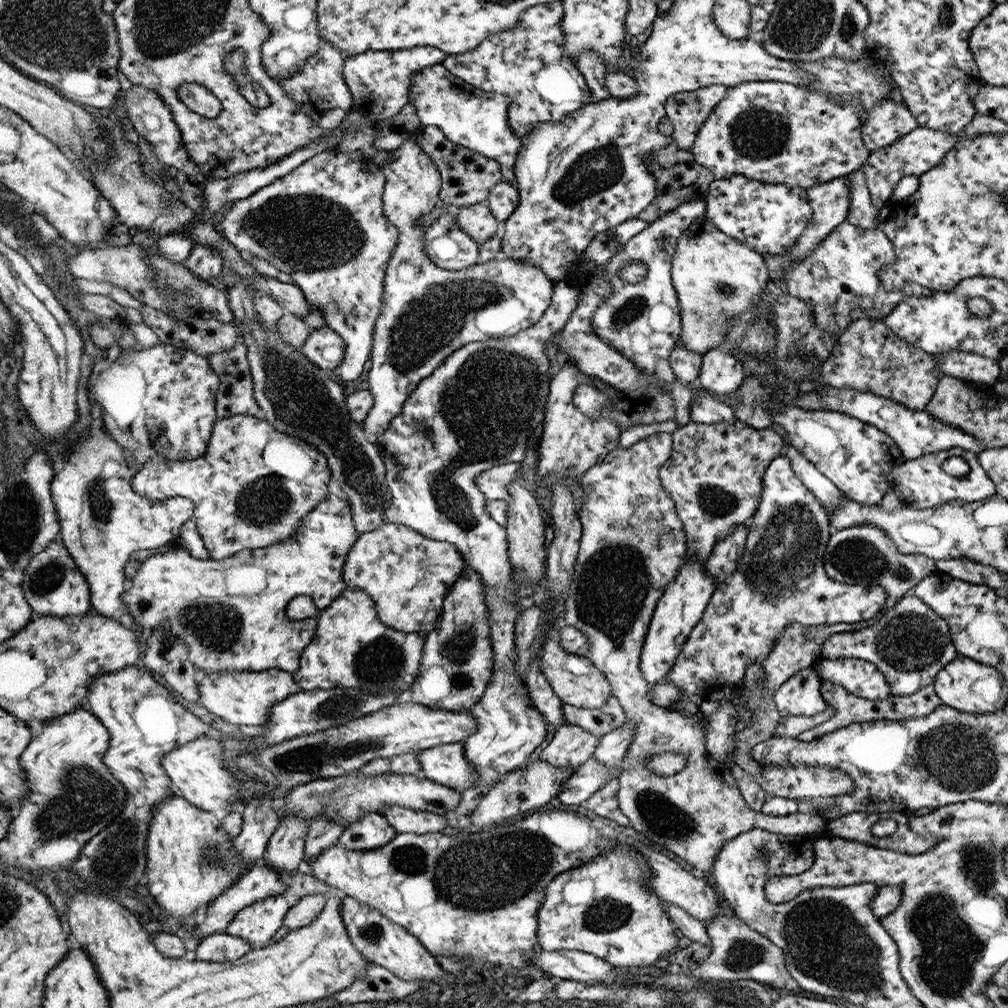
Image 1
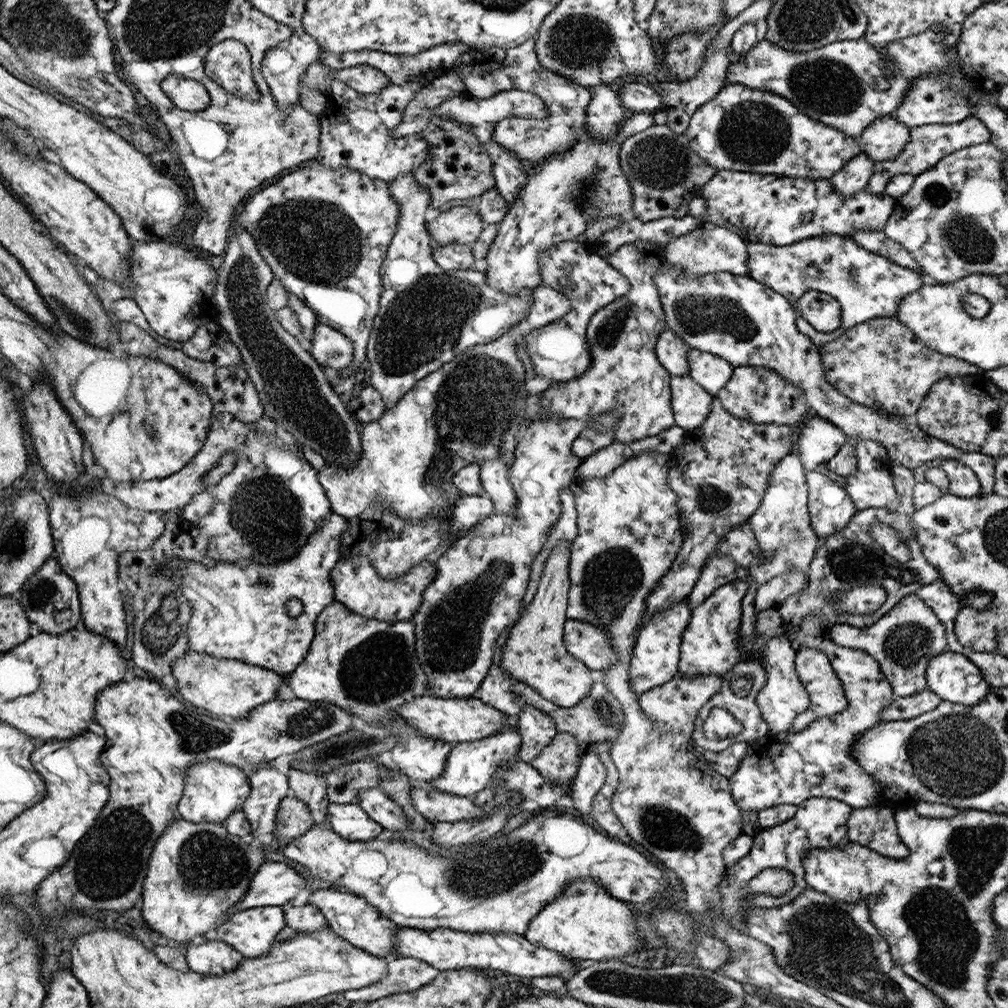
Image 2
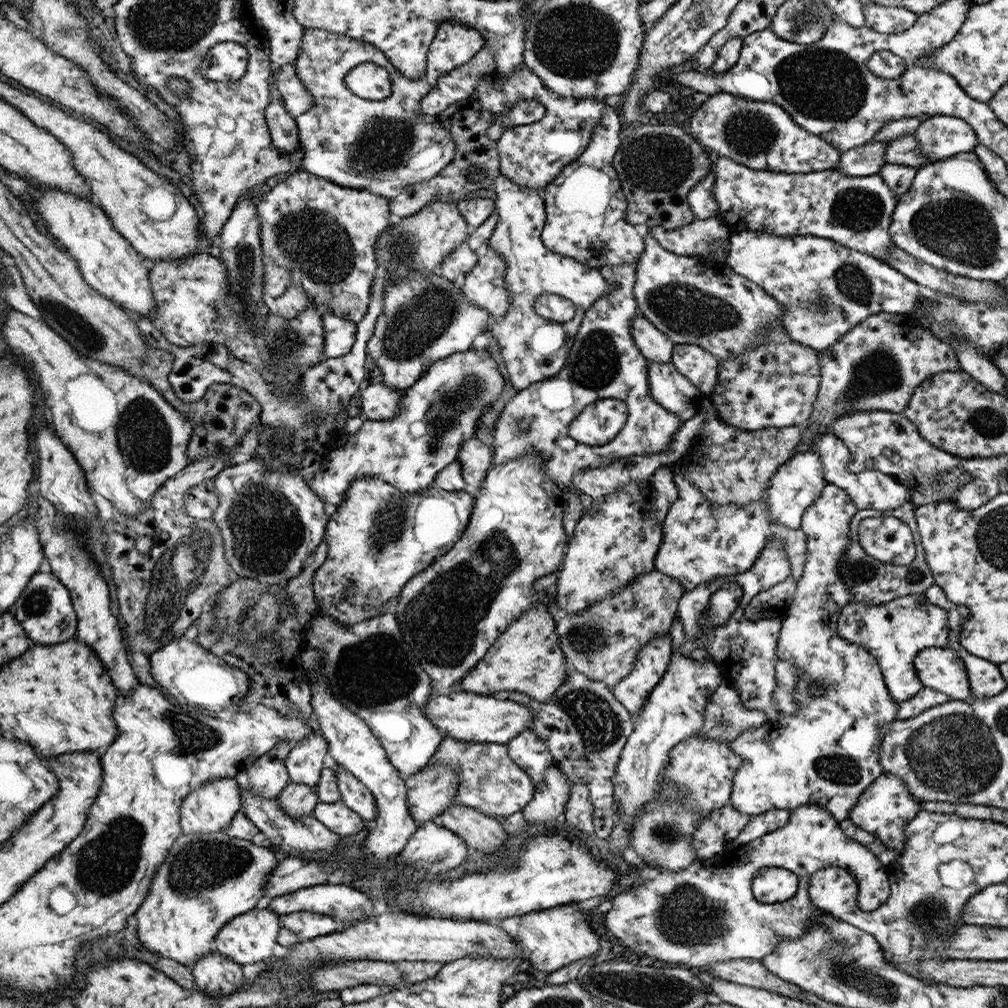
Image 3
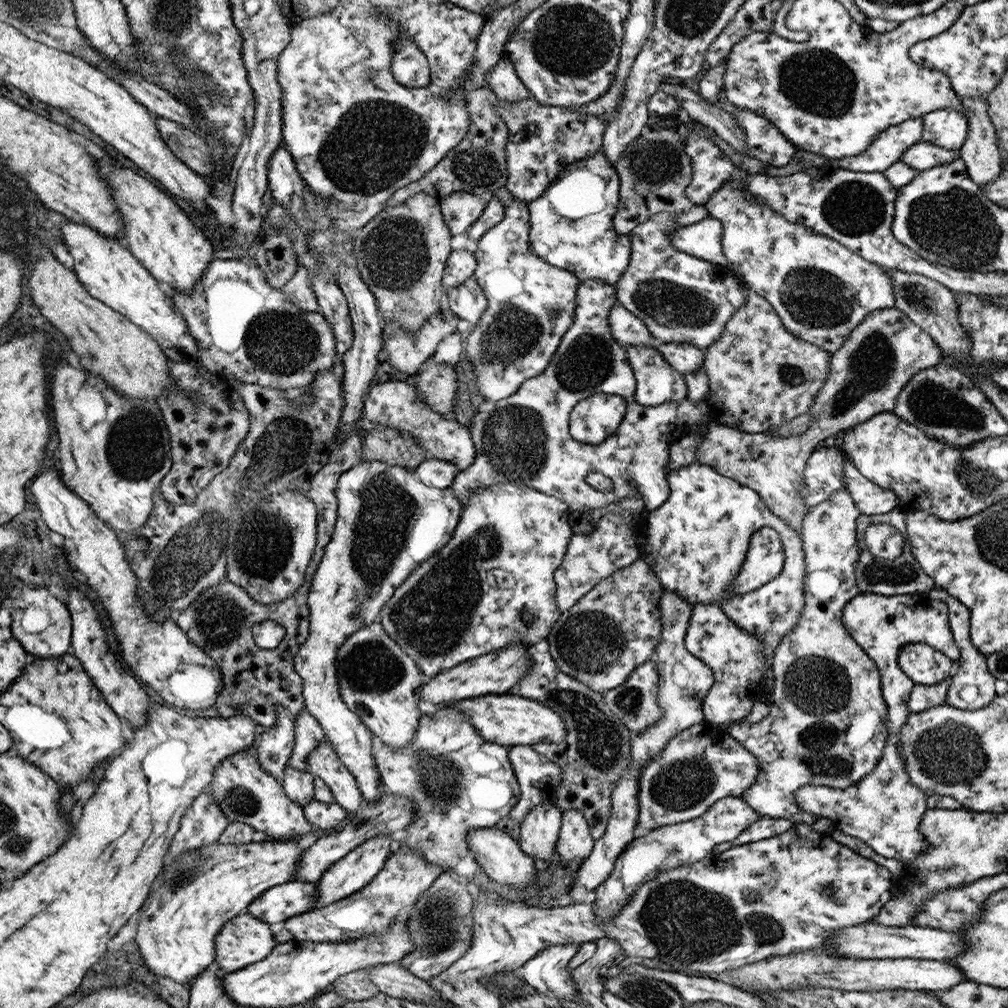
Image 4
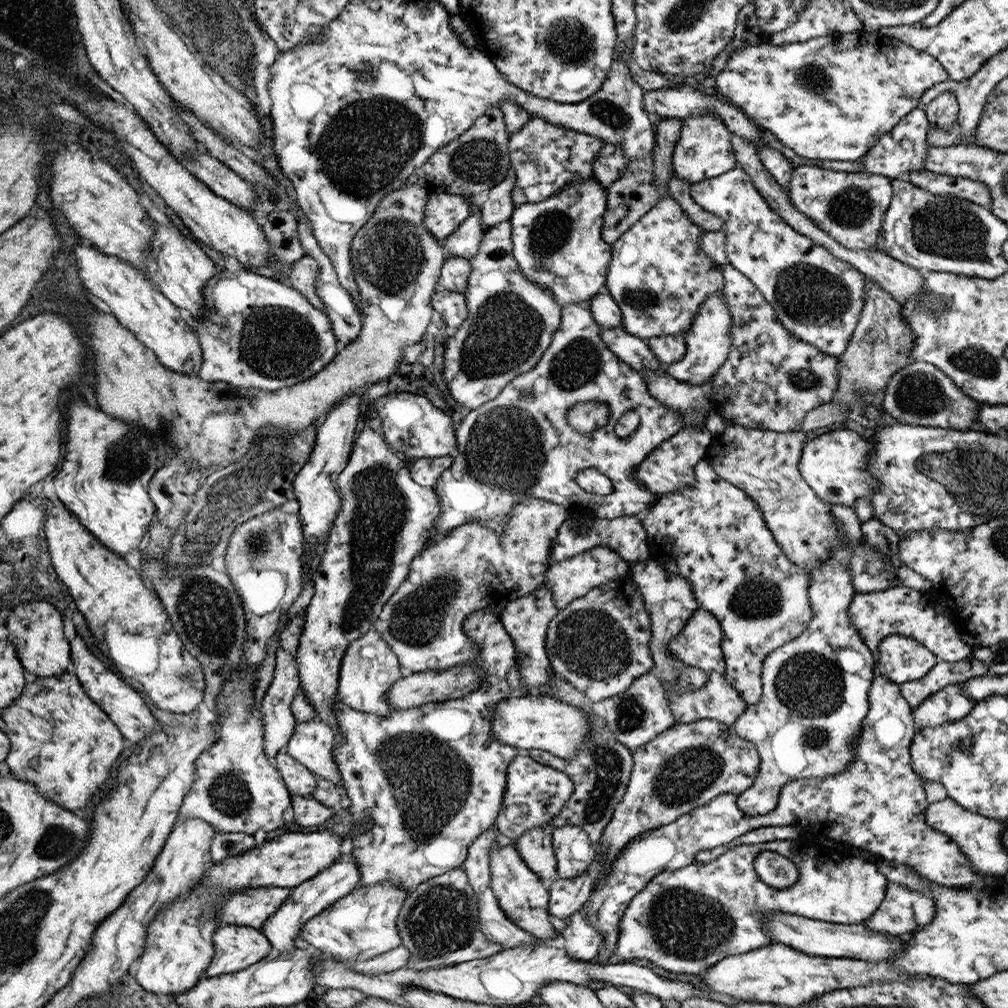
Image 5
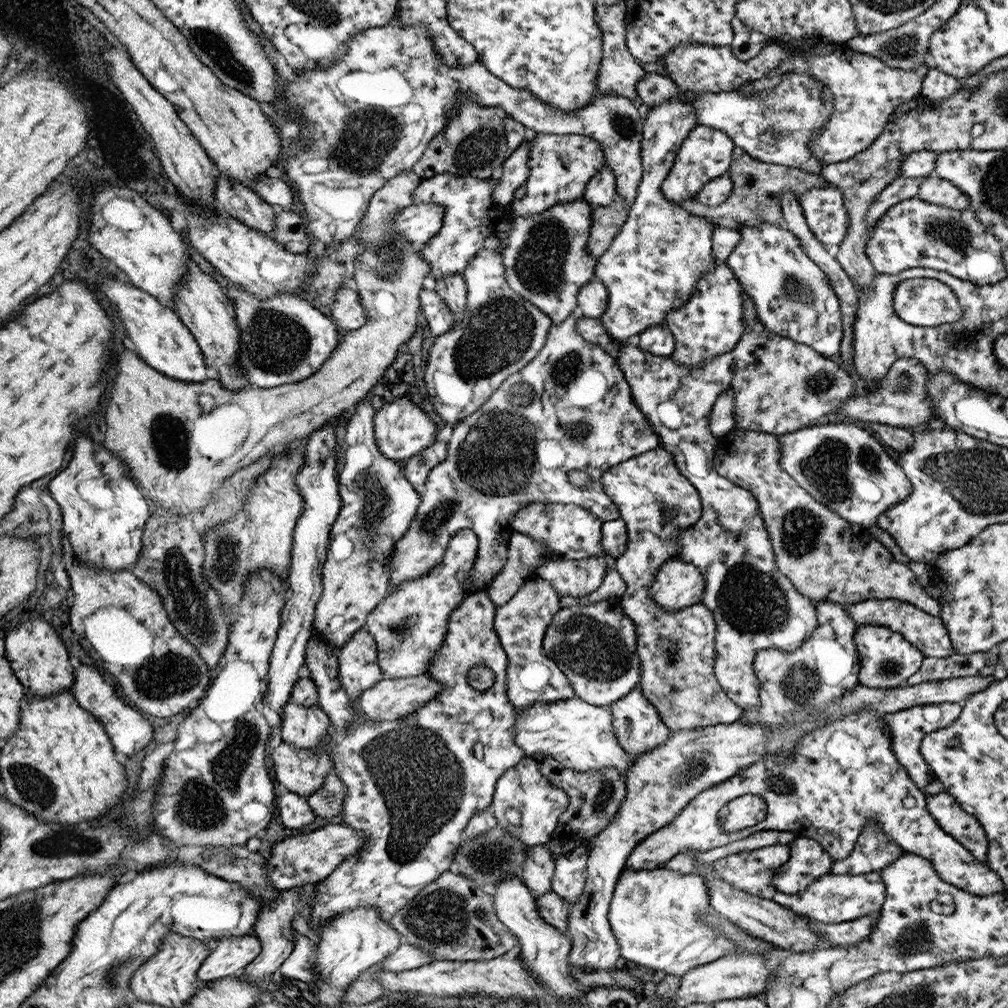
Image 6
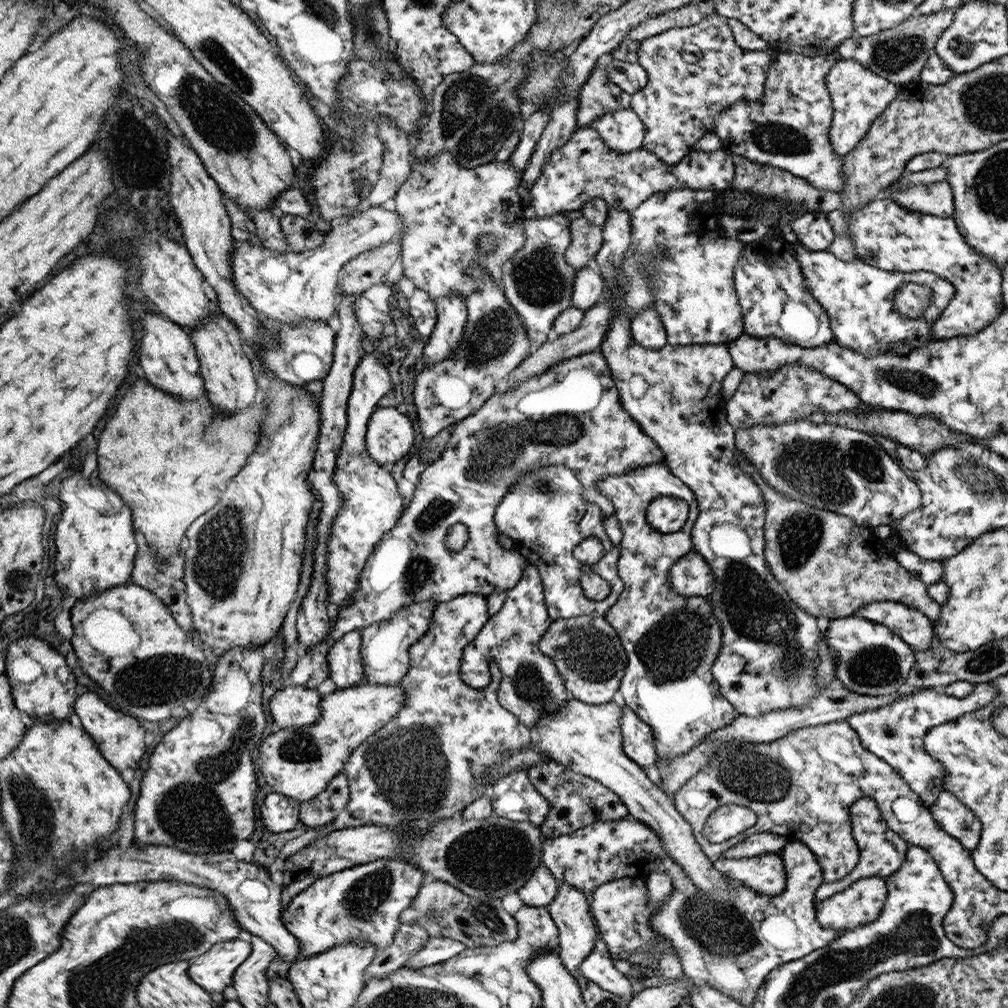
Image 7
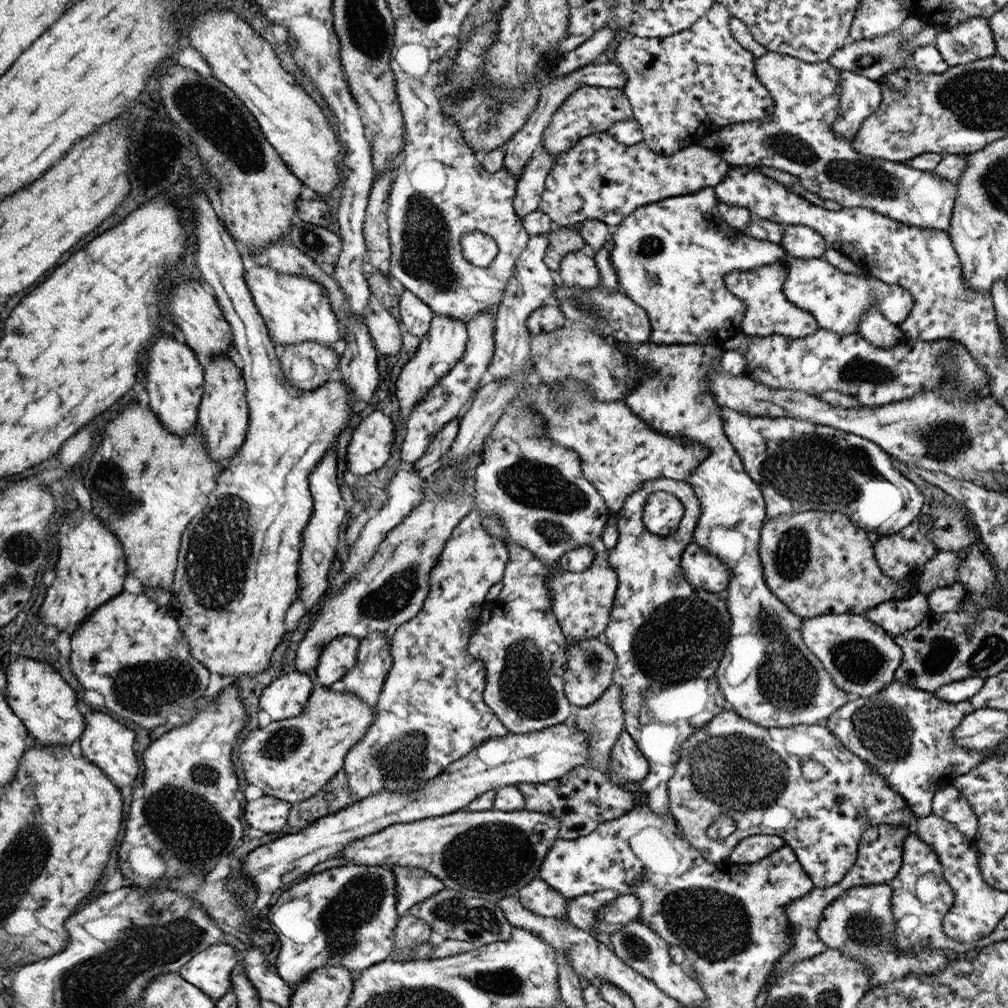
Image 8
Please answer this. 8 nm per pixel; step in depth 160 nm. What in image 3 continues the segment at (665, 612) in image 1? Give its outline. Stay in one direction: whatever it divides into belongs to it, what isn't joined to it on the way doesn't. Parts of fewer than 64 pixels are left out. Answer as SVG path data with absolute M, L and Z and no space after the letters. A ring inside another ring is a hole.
M666 633L662 638L655 638L650 645L640 651L638 661L628 677L614 686L616 700L638 717L647 703L651 691L663 680L671 666L674 647L673 638Z

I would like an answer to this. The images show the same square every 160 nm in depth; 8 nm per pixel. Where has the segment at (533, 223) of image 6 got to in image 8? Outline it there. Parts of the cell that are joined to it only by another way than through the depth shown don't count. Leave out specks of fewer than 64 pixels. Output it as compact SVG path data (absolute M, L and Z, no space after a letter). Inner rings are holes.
M537 234L531 236L527 249L520 254L515 272L508 281L502 304L496 314L495 356L491 358L491 364L486 372L489 379L505 380L516 372L522 372L528 363L532 336L528 321L531 320L532 314L544 304L553 303L556 300L557 273L552 271L545 261L550 248L551 240L548 239L547 234Z

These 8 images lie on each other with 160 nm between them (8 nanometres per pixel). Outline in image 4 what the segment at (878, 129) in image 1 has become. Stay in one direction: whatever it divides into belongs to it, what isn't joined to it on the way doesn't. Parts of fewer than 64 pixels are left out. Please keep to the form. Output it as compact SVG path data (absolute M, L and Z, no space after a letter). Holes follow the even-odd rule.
M924 140L917 142L914 146L909 146L901 156L902 162L912 167L914 170L923 171L934 166L948 164L958 157L958 152L948 150L939 146L934 146Z

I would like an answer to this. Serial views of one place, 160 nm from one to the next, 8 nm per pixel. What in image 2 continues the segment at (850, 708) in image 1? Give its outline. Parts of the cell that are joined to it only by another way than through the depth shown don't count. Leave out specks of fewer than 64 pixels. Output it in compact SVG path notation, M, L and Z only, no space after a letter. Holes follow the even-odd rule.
M817 648L800 650L795 660L795 668L799 672L800 679L804 682L804 687L808 690L808 695L812 698L812 703L795 719L794 725L791 728L793 731L802 732L814 720L834 716L834 714L842 712L847 707L848 701L846 701L846 697L843 694L843 685L840 683L839 678L835 676L828 656L824 655L822 650L818 650ZM928 688L905 698L894 697L893 702L883 710L882 722L918 718L921 714L934 710L940 702L941 699Z

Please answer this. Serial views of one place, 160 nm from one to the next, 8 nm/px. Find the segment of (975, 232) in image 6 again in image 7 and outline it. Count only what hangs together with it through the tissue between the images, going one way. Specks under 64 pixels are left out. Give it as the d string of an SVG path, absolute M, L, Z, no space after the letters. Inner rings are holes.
M890 199L876 200L844 218L844 210L828 211L836 237L850 234L858 260L888 272L926 271L954 285L955 293L940 318L931 325L932 340L978 334L1002 314L1002 267L970 247L956 220L914 213Z

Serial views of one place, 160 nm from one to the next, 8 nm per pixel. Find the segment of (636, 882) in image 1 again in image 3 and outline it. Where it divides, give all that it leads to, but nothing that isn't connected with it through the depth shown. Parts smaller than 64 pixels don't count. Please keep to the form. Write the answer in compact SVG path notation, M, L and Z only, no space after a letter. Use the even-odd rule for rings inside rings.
M569 902L546 911L521 916L516 936L523 947L523 952L526 953L526 958L530 959L532 968L542 970L546 975L552 974L570 965L571 962L586 957L593 958L600 950L599 940L602 938L592 928L588 914L580 911L580 908L574 908L574 904L578 902Z

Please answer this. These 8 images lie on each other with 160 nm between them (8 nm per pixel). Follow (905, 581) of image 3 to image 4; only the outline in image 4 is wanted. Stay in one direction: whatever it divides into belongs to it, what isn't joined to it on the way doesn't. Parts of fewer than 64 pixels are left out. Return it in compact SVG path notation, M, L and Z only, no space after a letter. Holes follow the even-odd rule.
M898 508L887 512L886 516L861 514L857 518L857 538L858 546L860 549L860 556L856 565L855 575L857 585L860 593L874 593L884 596L924 593L927 594L929 590L934 589L936 586L930 576L928 576L920 565L916 562L914 556L909 548L904 549L904 552L894 560L886 560L883 558L875 557L863 541L865 537L865 530L871 524L878 524L883 521L884 524L895 526L902 534L906 532L906 517L907 512L900 512Z

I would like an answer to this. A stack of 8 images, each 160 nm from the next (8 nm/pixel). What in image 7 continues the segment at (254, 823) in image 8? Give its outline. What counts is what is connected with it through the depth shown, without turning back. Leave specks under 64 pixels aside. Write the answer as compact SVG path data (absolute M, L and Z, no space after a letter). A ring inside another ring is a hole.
M272 792L260 804L259 813L268 830L281 833L295 829L300 824L299 809L300 802Z

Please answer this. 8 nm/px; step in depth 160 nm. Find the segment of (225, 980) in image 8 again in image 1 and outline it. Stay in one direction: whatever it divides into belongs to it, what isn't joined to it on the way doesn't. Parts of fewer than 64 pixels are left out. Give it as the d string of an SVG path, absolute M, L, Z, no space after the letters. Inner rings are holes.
M282 894L254 902L235 916L225 934L248 940L252 949L266 947L283 926L290 908Z

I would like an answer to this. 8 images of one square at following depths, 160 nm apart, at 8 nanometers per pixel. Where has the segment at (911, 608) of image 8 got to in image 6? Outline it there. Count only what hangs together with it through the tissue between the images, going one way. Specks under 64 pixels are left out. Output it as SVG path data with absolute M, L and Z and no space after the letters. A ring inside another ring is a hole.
M896 598L872 599L846 607L850 618L859 625L883 626L900 633L908 642L922 651L925 657L948 658L956 654L945 623L939 616L932 616L910 602Z

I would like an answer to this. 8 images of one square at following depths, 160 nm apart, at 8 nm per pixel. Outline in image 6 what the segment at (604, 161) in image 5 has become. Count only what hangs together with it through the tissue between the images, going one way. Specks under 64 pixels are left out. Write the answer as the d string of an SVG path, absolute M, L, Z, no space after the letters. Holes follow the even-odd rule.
M605 165L593 177L587 185L584 192L584 201L596 209L597 207L606 207L615 203L615 197L618 192L618 180L616 175Z

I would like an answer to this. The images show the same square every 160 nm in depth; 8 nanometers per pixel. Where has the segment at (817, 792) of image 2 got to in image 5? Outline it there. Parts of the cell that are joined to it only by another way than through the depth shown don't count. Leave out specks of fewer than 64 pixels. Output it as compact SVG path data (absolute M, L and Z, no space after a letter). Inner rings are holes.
M832 504L831 509L836 524L843 532L843 544L833 549L832 557L827 562L811 571L810 601L814 616L799 637L780 646L765 660L763 698L756 704L748 705L746 712L733 725L735 734L748 739L762 756L755 784L738 796L738 805L750 816L764 816L774 812L782 789L792 781L812 778L822 780L841 773L855 759L853 748L868 714L868 692L875 677L875 658L849 617L849 606L856 594L849 570L849 549L860 544L863 521L849 506Z

